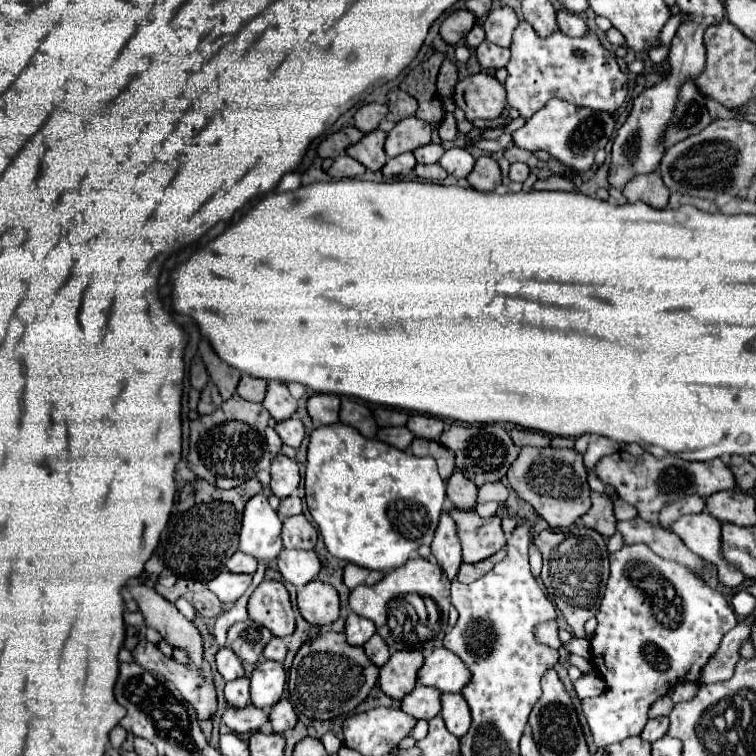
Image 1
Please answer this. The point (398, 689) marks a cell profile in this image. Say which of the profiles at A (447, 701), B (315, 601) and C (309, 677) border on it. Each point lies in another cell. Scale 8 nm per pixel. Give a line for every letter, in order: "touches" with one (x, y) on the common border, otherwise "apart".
A: apart
B: apart
C: touches (377, 677)

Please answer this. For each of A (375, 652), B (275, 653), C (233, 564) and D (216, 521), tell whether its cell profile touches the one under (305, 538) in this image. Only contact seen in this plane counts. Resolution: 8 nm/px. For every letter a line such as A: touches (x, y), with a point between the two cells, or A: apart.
A: apart
B: apart
C: apart
D: apart

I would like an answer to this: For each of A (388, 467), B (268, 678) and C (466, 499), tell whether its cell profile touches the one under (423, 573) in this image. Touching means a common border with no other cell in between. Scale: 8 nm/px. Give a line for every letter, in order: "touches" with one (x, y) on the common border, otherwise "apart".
A: touches (403, 563)
B: apart
C: apart

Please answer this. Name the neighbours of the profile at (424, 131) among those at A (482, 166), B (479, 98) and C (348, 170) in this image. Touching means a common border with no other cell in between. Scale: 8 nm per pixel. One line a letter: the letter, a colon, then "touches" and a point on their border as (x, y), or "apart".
A: apart
B: apart
C: apart

